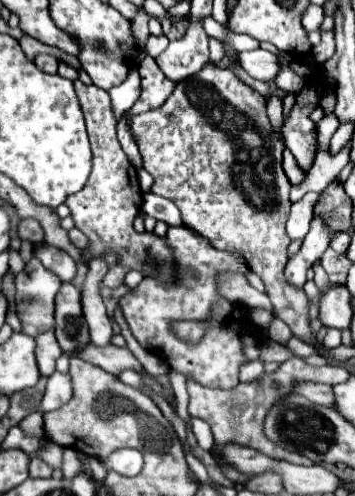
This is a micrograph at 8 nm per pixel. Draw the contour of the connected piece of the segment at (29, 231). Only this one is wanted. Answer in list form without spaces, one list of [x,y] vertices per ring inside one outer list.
[[[22,219],[18,225],[18,235],[20,235],[20,239],[28,239],[30,243],[44,241],[44,231],[42,231],[40,223],[34,219]]]

